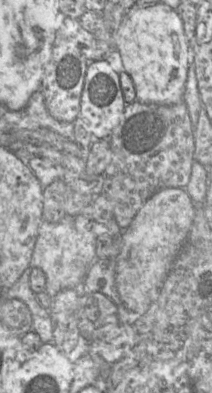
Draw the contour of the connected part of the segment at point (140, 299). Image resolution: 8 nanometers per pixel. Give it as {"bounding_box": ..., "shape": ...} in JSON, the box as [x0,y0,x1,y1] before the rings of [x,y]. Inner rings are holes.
{"bounding_box":[116,188,196,315],"shape":[[[163,188],[154,193],[123,231],[122,248],[117,256],[116,286],[124,305],[131,312],[143,315],[156,300],[162,284],[190,232],[196,204],[184,188]]]}

